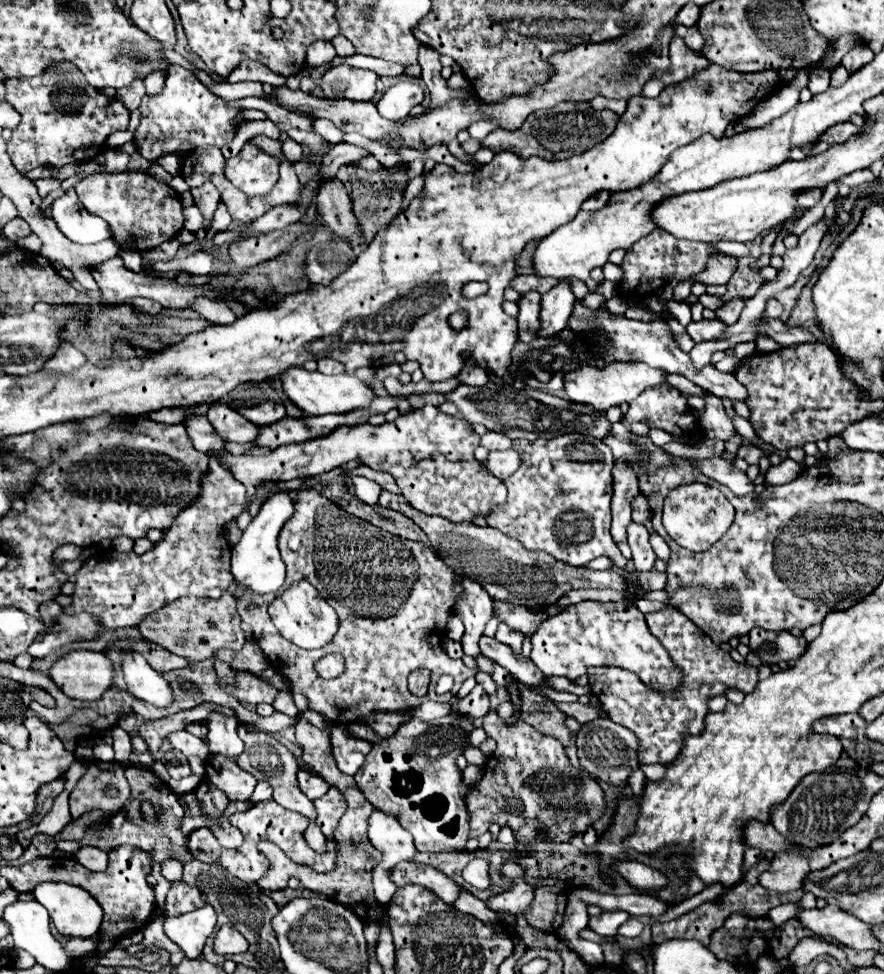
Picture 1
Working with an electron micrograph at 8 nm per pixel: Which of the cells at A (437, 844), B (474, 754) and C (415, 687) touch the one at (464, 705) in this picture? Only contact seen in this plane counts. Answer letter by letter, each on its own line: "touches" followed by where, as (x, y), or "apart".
A: touches (462, 715)
B: apart
C: apart

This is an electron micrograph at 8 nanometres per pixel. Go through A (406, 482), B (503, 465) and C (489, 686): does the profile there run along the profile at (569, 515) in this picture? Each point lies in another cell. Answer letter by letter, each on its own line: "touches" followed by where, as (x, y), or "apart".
A: touches (504, 502)
B: touches (518, 466)
C: apart

